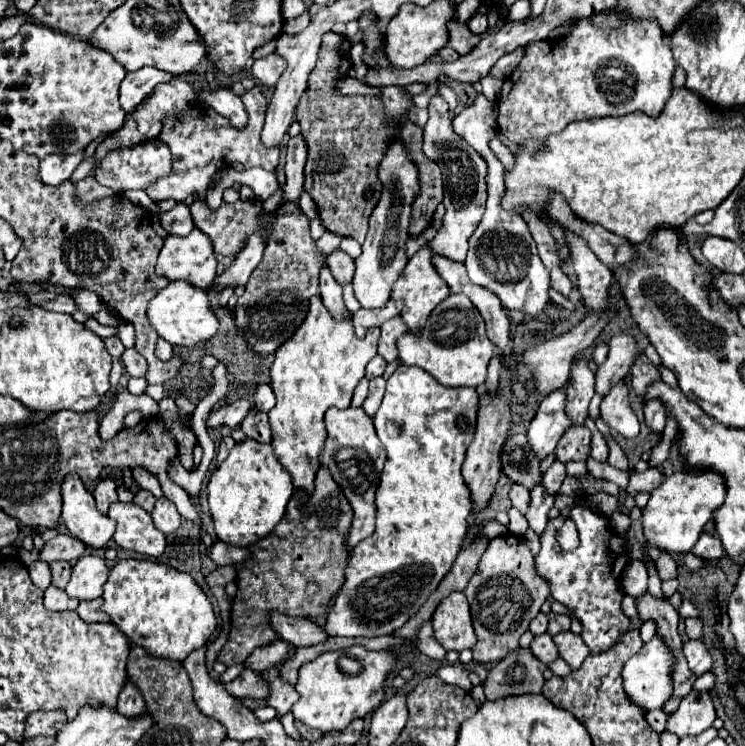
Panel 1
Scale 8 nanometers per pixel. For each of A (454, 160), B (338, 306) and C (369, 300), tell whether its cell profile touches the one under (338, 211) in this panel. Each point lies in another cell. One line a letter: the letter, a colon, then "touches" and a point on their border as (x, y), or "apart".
A: touches (435, 163)
B: apart
C: touches (382, 186)

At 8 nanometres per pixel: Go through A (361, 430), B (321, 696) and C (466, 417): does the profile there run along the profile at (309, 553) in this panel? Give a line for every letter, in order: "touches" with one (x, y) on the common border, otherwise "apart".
A: touches (348, 500)
B: apart
C: touches (343, 582)

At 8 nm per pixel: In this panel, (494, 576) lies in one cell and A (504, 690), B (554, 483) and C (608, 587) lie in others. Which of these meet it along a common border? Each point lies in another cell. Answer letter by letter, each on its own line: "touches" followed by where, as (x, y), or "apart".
A: touches (505, 656)
B: apart
C: touches (541, 576)

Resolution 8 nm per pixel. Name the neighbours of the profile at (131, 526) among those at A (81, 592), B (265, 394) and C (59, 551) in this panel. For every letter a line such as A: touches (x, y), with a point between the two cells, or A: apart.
A: apart
B: apart
C: apart

